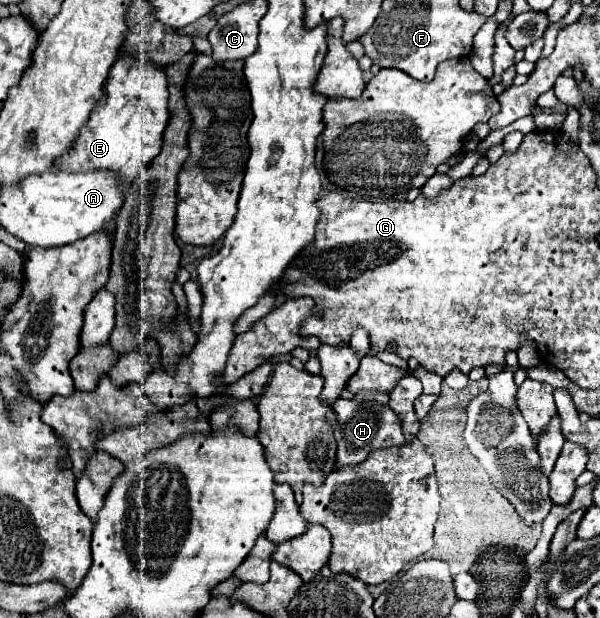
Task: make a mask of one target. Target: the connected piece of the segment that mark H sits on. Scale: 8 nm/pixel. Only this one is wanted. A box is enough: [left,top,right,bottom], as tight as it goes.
[332,400,404,468]

